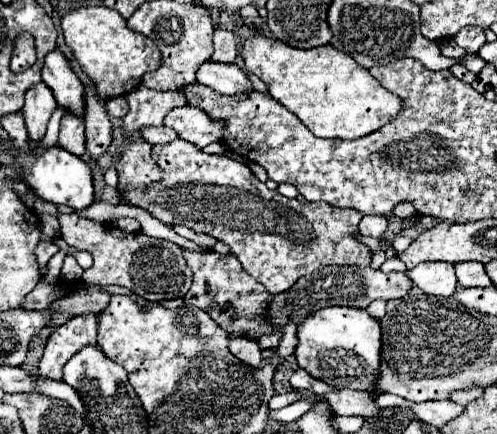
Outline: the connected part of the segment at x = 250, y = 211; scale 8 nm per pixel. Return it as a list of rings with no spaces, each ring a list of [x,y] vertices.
[[[184,140],[156,144],[152,158],[164,172],[162,182],[146,186],[146,190],[120,192],[120,198],[126,198],[126,204],[150,212],[168,226],[184,224],[194,232],[210,234],[228,244],[244,270],[272,294],[290,290],[300,276],[330,264],[370,266],[370,250],[352,238],[362,218],[354,208],[286,198],[260,182],[248,164],[228,156],[204,154]]]

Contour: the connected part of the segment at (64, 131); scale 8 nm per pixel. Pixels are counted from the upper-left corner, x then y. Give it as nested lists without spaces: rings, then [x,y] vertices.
[[[64,114],[60,122],[60,138],[58,146],[68,150],[74,156],[82,156],[86,152],[86,138],[84,138],[84,120],[74,114]]]

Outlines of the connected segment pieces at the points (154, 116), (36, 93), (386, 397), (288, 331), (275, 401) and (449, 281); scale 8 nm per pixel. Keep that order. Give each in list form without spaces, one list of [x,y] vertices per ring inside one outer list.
[[[138,86],[130,94],[126,94],[130,104],[130,112],[122,118],[122,126],[126,132],[138,132],[146,126],[162,126],[164,116],[176,108],[186,106],[186,96],[174,92],[158,92],[146,86]]]
[[[40,82],[38,86],[34,86],[26,92],[26,104],[22,108],[22,114],[26,120],[30,142],[40,142],[44,138],[46,124],[48,124],[52,112],[56,110],[56,106],[58,104],[54,102],[54,94],[44,82]]]
[[[382,393],[380,396],[376,398],[376,404],[380,408],[388,408],[388,407],[400,407],[400,408],[408,408],[404,406],[404,399],[399,396],[390,394],[390,393]]]
[[[289,323],[284,329],[284,336],[276,348],[276,352],[282,360],[294,353],[294,349],[297,345],[296,328],[293,323]]]
[[[286,392],[286,394],[274,396],[274,398],[270,400],[270,408],[272,408],[272,410],[278,410],[278,408],[284,408],[284,406],[296,402],[296,400],[298,400],[298,394],[296,394],[296,392]]]
[[[426,262],[418,264],[408,272],[414,286],[432,296],[450,296],[456,290],[456,274],[454,266],[446,262]]]

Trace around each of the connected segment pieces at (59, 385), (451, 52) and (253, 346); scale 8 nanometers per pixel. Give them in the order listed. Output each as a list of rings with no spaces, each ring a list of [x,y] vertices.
[[[34,376],[34,384],[38,386],[38,392],[52,396],[52,398],[60,398],[60,400],[68,400],[72,406],[76,406],[80,410],[80,414],[84,416],[84,406],[82,406],[82,398],[76,394],[76,390],[72,386],[68,386],[66,382],[54,382],[54,380],[46,380],[42,376]]]
[[[452,40],[438,42],[438,46],[440,46],[440,52],[442,52],[444,56],[448,56],[448,58],[460,58],[460,56],[464,56],[464,54],[466,54],[466,52],[464,52],[458,44],[454,44]]]
[[[230,338],[230,352],[240,358],[244,364],[258,368],[262,364],[262,350],[254,340],[248,338]]]

